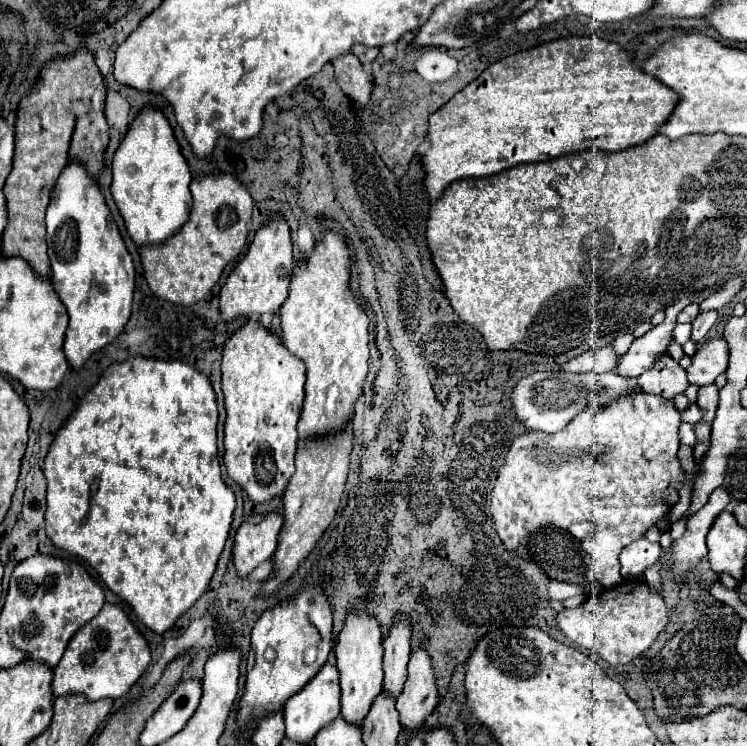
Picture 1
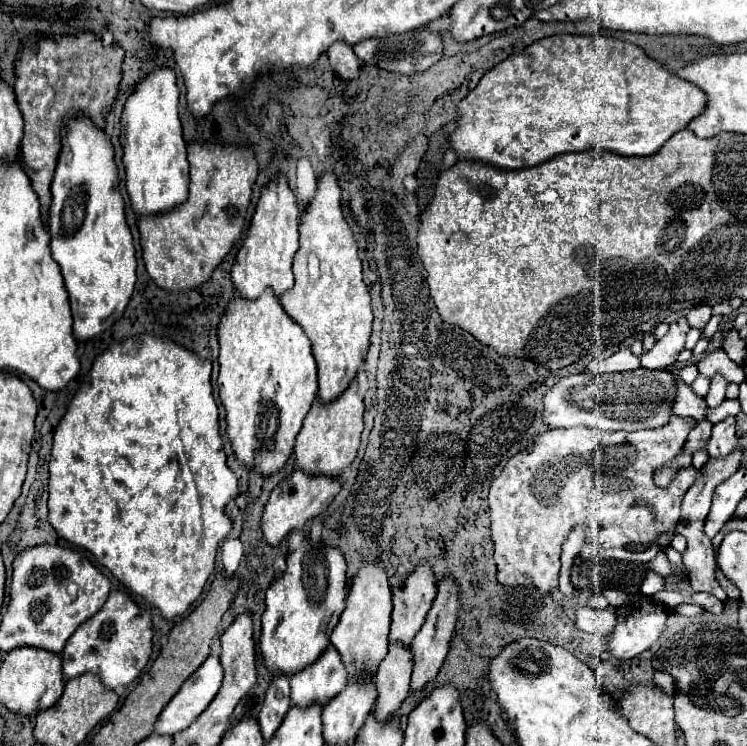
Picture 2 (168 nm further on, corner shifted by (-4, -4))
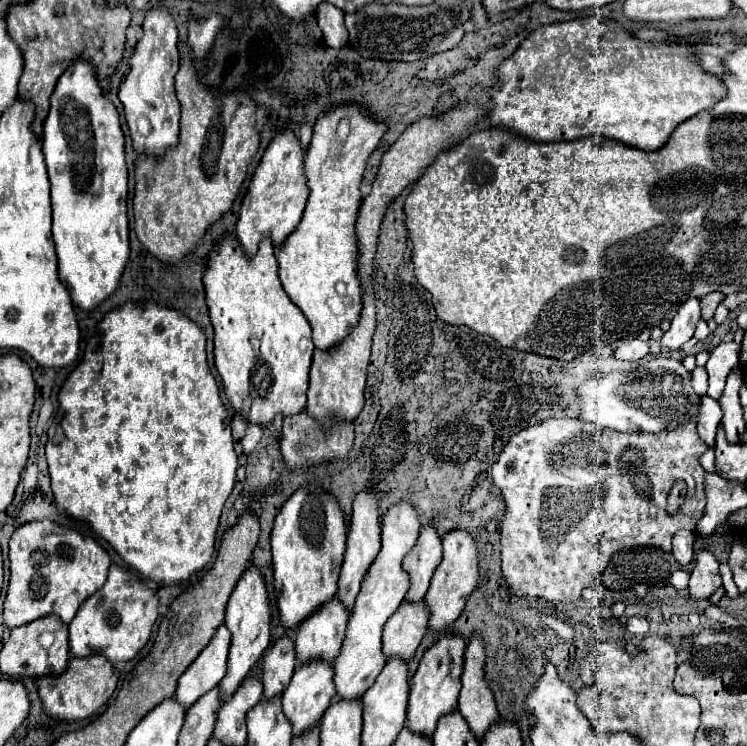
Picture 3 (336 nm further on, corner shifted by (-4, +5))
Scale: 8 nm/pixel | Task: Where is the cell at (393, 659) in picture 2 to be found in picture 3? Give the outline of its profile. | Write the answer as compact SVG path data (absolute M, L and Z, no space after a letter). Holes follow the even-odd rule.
M402 602L384 626L382 652L386 660L400 658L410 662L426 634L426 606Z

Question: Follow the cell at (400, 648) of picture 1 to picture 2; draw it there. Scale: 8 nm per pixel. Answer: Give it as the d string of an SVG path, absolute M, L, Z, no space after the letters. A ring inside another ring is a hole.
M418 565L402 583L402 587L392 589L392 623L390 623L390 641L402 641L404 645L410 645L418 629L422 627L426 613L432 607L432 601L436 597L436 575L428 565Z

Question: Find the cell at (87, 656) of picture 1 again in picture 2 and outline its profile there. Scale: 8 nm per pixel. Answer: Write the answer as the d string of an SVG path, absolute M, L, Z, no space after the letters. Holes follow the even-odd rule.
M112 591L104 607L84 621L62 651L64 679L78 677L82 673L96 673L108 689L126 687L146 667L152 653L152 617L150 611L142 611L124 591Z

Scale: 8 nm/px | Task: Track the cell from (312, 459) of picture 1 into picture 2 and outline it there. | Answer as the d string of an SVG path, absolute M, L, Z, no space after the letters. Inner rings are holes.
M356 379L350 381L348 389L340 397L336 397L336 401L322 403L320 399L316 399L296 437L296 447L294 447L296 467L302 467L308 473L318 473L318 475L334 475L334 473L340 475L354 461L358 453L362 415L364 415L364 401L358 393Z

